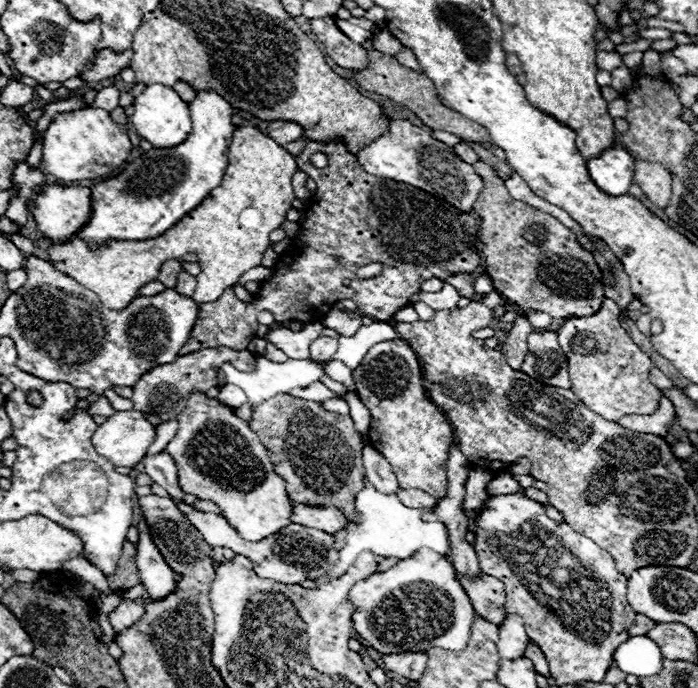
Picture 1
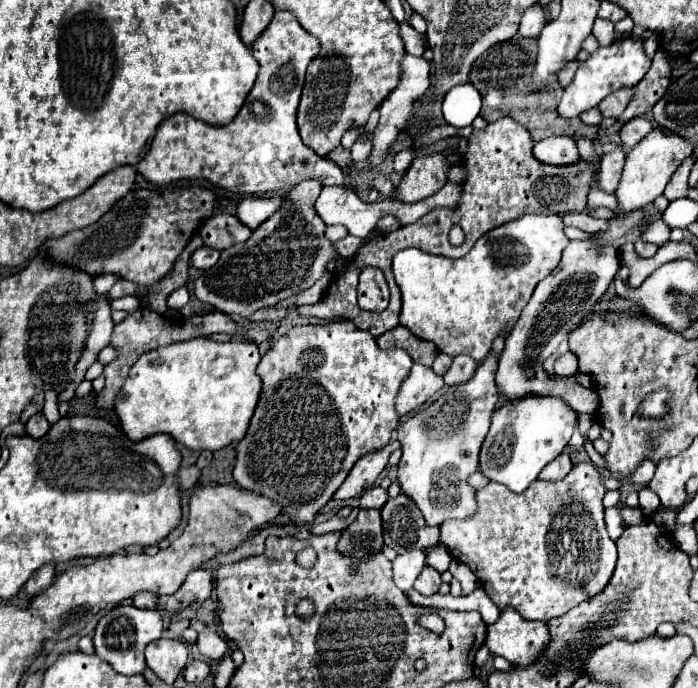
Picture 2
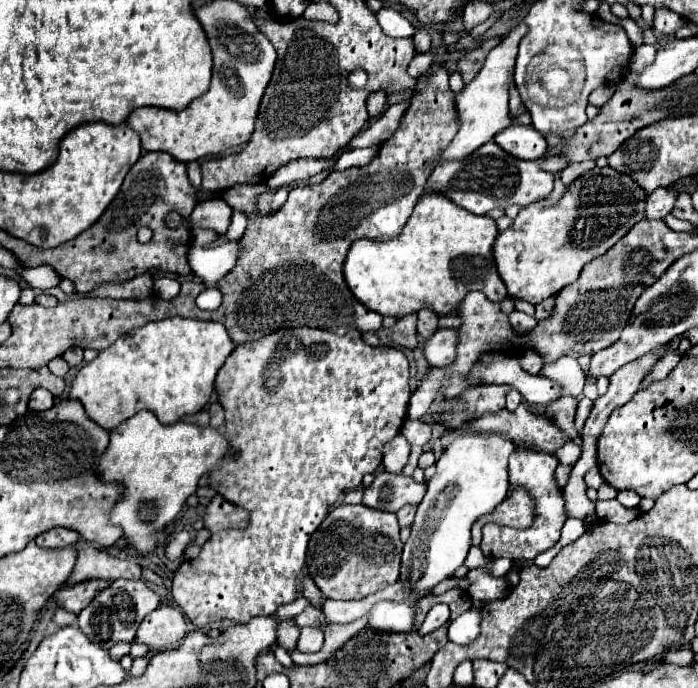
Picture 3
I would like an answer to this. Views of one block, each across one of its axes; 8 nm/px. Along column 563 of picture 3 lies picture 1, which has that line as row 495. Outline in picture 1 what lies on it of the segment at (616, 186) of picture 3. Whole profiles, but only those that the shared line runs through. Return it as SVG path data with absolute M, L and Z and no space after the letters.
M192 392L184 412L178 416L178 432L168 442L166 452L176 460L180 488L188 494L198 496L200 500L210 500L220 506L228 524L250 542L268 538L270 534L280 532L280 528L290 524L292 502L288 500L286 482L274 472L274 464L262 446L260 438L252 432L250 424L236 416L234 408L222 404L218 398L208 398L204 392Z

